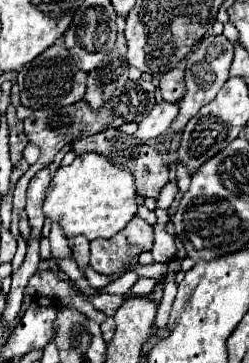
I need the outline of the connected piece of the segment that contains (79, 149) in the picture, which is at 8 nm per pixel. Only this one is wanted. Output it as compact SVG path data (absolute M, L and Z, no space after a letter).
M107 128L105 132L99 132L95 136L89 136L89 138L81 138L77 142L71 144L71 148L77 152L77 154L83 154L83 152L99 152L107 158L117 158L119 160L119 166L123 166L125 170L129 170L135 178L135 186L137 186L137 192L141 196L151 196L155 198L159 194L159 190L167 184L167 176L169 176L169 168L163 164L163 158L161 154L147 146L143 140L135 138L133 134L125 134L121 132L119 128Z

